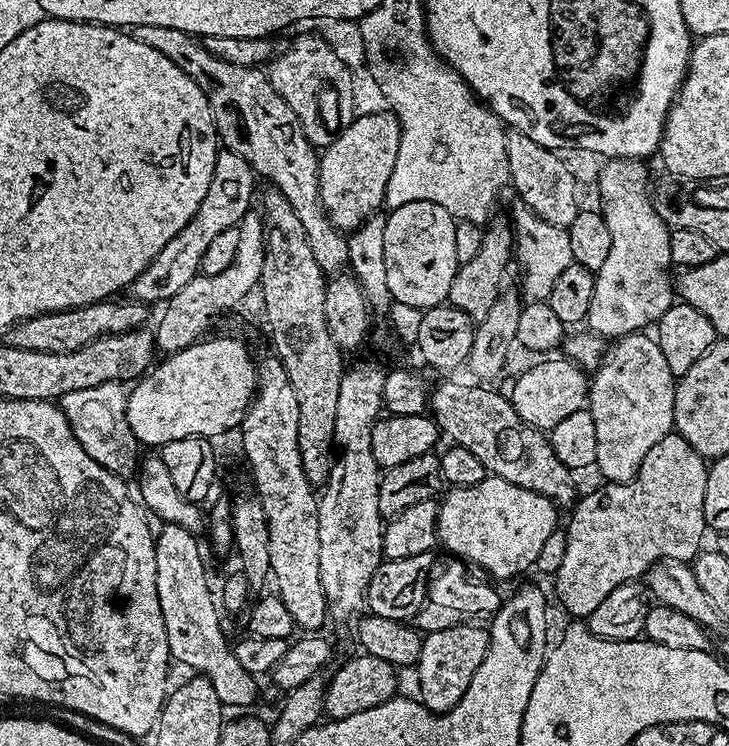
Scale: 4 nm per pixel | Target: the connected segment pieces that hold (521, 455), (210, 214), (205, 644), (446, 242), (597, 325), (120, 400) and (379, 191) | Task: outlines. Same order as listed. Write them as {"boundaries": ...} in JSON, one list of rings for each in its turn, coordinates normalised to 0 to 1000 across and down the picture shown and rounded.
{"boundaries":[[[[615,509],[591,521],[590,556],[605,580],[616,584],[621,597],[645,603],[645,609],[661,619],[665,634],[705,646],[705,651],[716,651],[716,657],[733,657],[754,668],[764,678],[783,677],[793,665],[793,660],[785,655],[787,633],[765,619],[756,588],[741,575],[716,566],[716,560],[711,560],[711,550],[705,550],[693,527],[690,531],[679,525],[675,517],[641,513]]],[[[311,201],[298,202],[294,233],[288,239],[288,251],[283,253],[283,265],[277,265],[277,276],[272,276],[266,292],[261,292],[261,298],[255,298],[255,303],[250,303],[250,308],[244,308],[244,314],[239,314],[239,319],[233,319],[233,324],[217,335],[211,351],[206,351],[206,357],[200,357],[200,362],[184,373],[178,382],[180,401],[204,410],[224,409],[235,397],[244,394],[255,378],[273,370],[277,345],[288,324],[296,315],[325,304],[329,294],[347,277],[346,256],[351,245],[351,232],[332,210]]],[[[226,701],[211,721],[213,784],[222,834],[226,835],[229,869],[235,883],[284,908],[309,948],[343,945],[354,930],[353,910],[326,887],[322,870],[310,861],[302,839],[303,819],[291,802],[280,748],[270,717],[247,704]]],[[[560,271],[531,286],[528,298],[528,349],[529,377],[539,403],[573,414],[598,413],[613,403],[617,394],[617,378],[628,358],[623,340],[623,308],[626,296],[606,276],[595,271]]],[[[834,212],[823,225],[822,283],[837,303],[837,342],[826,362],[815,366],[815,395],[809,399],[802,436],[831,456],[845,456],[898,436],[925,406],[925,365],[919,346],[918,303],[903,292],[894,275],[889,225],[882,213]]],[[[140,512],[140,517],[123,517],[118,523],[102,523],[84,531],[80,540],[91,555],[91,566],[96,566],[96,576],[102,587],[145,630],[159,638],[176,641],[188,631],[195,615],[195,597],[187,588],[184,576],[178,576],[178,566],[173,560],[173,539],[176,525],[165,512]]],[[[534,147],[487,157],[472,178],[438,205],[439,269],[453,298],[468,311],[481,312],[506,290],[523,283],[535,232],[546,213],[547,189],[549,161],[542,150]]]]}

